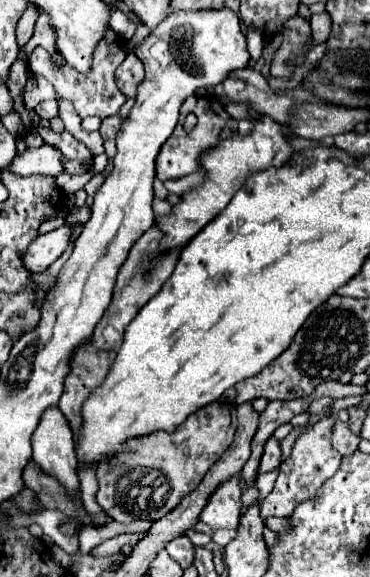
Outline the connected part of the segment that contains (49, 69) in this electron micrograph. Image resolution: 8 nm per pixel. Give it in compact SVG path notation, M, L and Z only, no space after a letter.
M108 30L106 36L100 40L100 44L96 46L96 52L94 52L94 64L90 68L88 74L80 74L76 70L56 70L52 60L50 60L50 54L38 46L32 54L30 54L30 70L38 76L44 76L52 86L54 90L70 100L76 108L76 112L80 114L80 118L86 118L86 116L98 116L100 120L112 116L118 112L118 108L126 102L126 96L118 90L116 86L116 80L114 80L114 72L116 68L122 64L122 60L126 58L126 52L122 50L122 40L118 38L118 34L114 30Z

